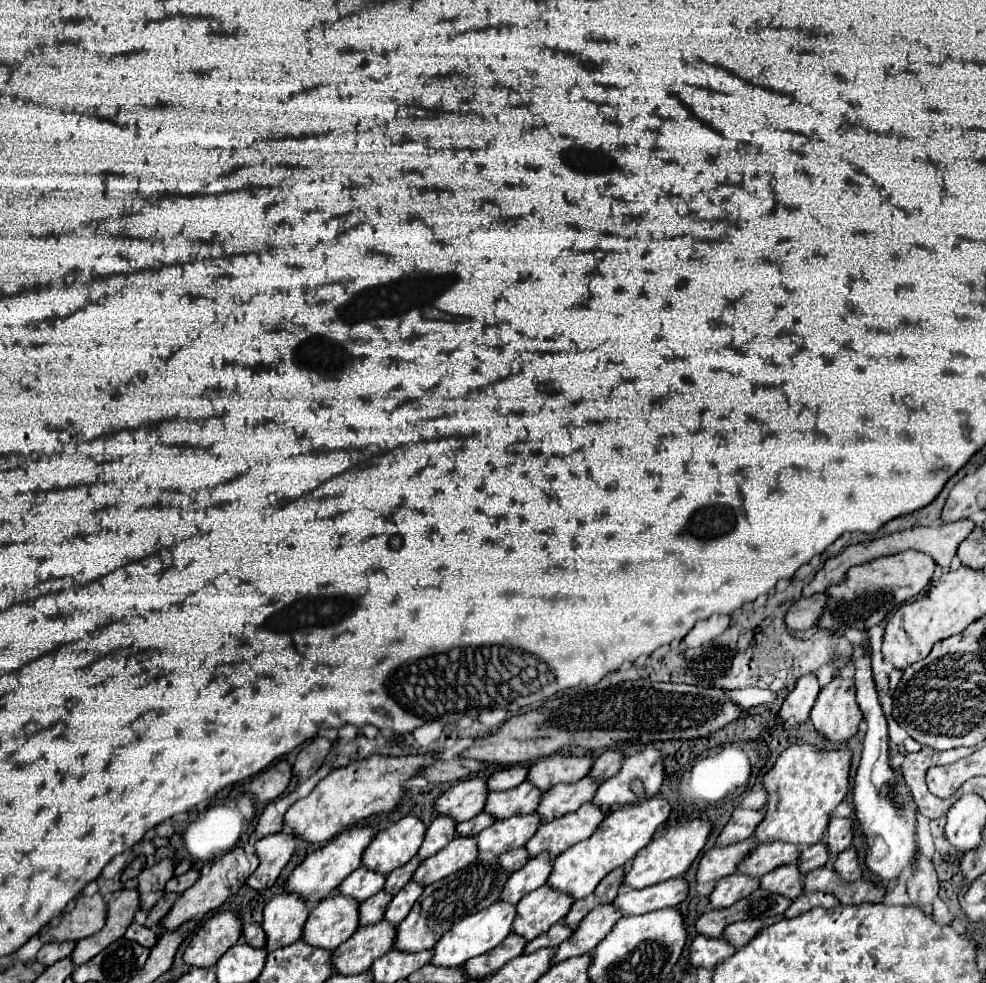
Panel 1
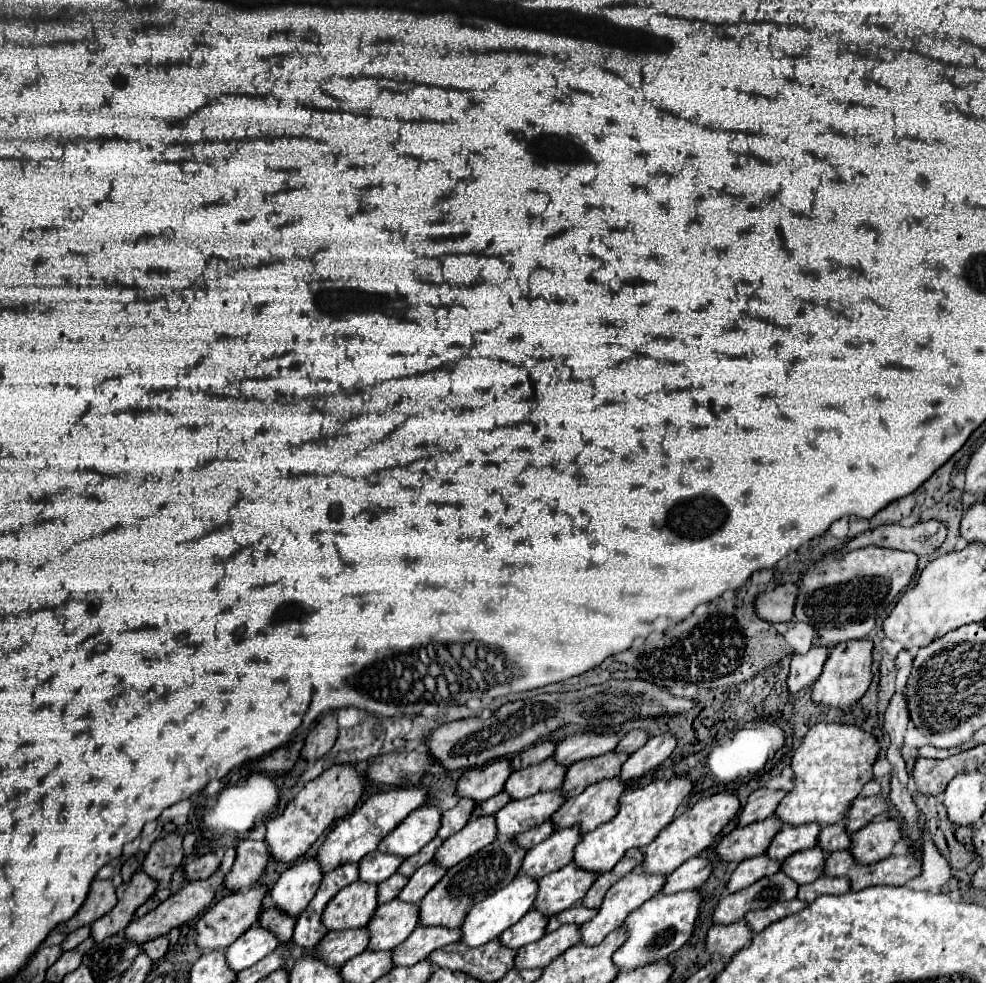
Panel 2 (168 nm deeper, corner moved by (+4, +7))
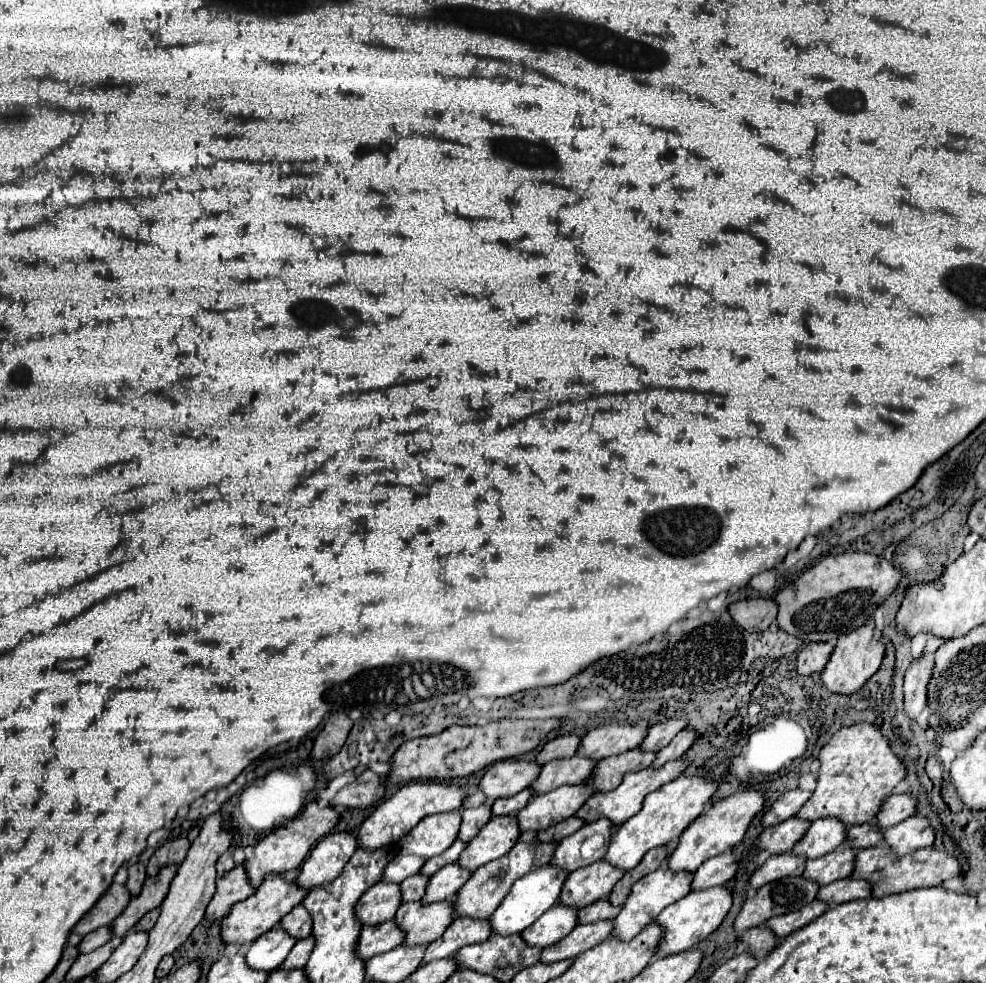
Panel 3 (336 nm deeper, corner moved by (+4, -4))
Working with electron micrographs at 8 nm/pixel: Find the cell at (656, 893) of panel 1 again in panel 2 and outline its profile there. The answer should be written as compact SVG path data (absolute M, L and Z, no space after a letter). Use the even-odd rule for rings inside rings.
M696 856L686 860L680 868L666 876L666 884L662 894L682 892L682 890L696 890L700 888L712 874L712 862L706 856Z

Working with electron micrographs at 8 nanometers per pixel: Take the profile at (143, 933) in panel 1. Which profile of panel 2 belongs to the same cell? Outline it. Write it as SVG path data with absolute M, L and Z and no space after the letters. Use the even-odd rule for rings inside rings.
M160 936L160 938L152 940L152 942L142 944L142 950L146 950L146 954L148 954L154 962L162 960L162 958L166 956L166 952L168 952L168 936Z

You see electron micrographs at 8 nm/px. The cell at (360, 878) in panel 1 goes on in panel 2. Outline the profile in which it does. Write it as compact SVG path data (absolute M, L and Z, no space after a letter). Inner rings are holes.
M376 850L374 854L368 854L360 860L360 880L380 884L386 878L390 878L398 870L400 864L402 864L400 856Z

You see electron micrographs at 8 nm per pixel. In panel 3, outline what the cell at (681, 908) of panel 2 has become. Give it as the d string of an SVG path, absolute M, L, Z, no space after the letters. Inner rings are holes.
M710 887L706 891L692 891L686 897L668 905L654 919L654 923L662 929L662 937L658 945L654 947L654 959L694 949L702 939L706 939L712 931L718 929L718 925L730 911L730 905L732 905L732 893L726 887Z

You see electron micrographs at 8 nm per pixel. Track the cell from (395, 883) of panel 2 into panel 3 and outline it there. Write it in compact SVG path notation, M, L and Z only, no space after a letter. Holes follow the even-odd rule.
M412 875L412 877L408 877L400 885L402 901L418 901L418 899L422 899L426 883L428 883L428 877L424 877L424 875Z

